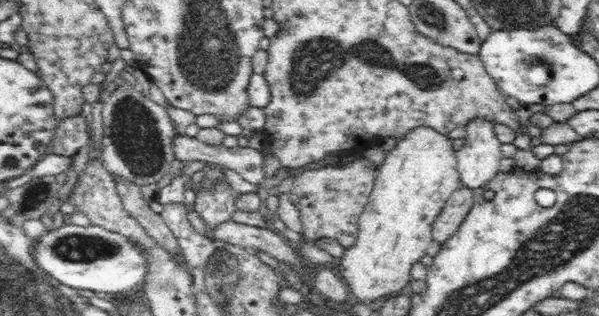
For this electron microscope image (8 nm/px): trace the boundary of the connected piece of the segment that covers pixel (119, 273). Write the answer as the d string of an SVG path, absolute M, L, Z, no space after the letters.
M66 223L51 232L45 232L38 237L39 245L36 246L36 259L42 263L42 267L52 273L52 278L63 285L80 290L92 290L92 292L108 292L116 296L141 293L146 276L150 270L150 259L146 255L146 245L135 244L133 238L123 236L122 233L105 229L100 225L82 227Z

